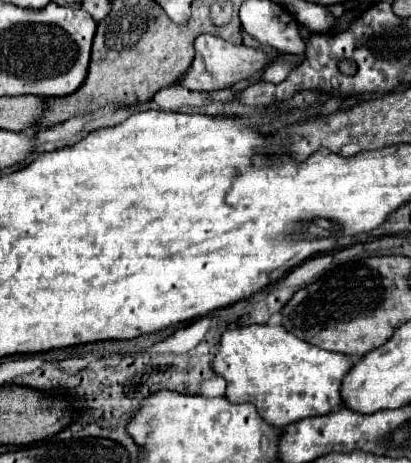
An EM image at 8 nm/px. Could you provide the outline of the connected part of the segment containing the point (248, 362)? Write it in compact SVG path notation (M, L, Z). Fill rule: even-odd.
M247 325L225 331L221 351L213 357L215 373L227 381L227 399L231 403L255 403L259 415L273 427L287 427L305 417L327 415L343 407L341 381L351 367L351 357L301 341L283 325Z

